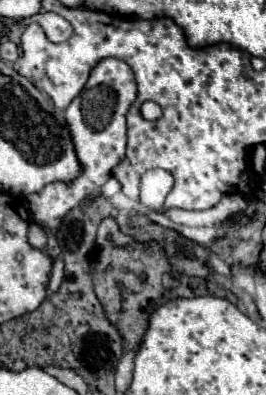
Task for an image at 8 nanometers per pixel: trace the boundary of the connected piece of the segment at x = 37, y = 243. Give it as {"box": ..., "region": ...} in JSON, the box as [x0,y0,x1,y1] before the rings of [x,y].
{"box":[28,223,46,251],"region":[[[36,223],[30,225],[30,231],[28,231],[28,243],[30,243],[34,249],[40,249],[40,251],[46,247],[46,233],[44,233]]]}

